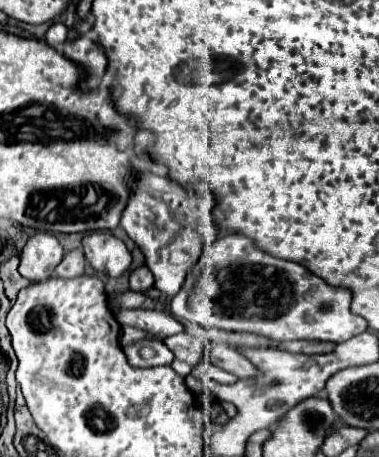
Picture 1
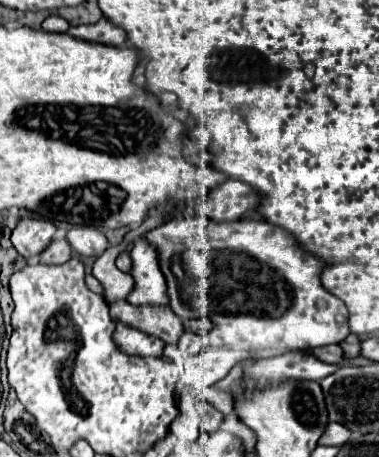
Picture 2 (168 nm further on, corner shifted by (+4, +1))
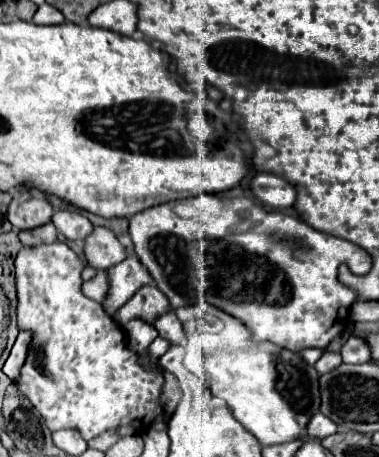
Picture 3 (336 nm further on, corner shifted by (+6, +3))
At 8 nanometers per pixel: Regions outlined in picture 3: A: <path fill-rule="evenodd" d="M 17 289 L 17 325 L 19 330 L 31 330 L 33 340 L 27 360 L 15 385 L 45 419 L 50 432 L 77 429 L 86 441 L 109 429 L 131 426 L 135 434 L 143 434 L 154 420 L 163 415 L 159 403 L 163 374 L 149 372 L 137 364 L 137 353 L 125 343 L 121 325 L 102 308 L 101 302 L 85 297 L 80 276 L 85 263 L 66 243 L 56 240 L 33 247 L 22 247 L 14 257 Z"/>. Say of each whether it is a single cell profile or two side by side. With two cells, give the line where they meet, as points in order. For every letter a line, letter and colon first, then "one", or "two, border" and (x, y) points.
A: one

